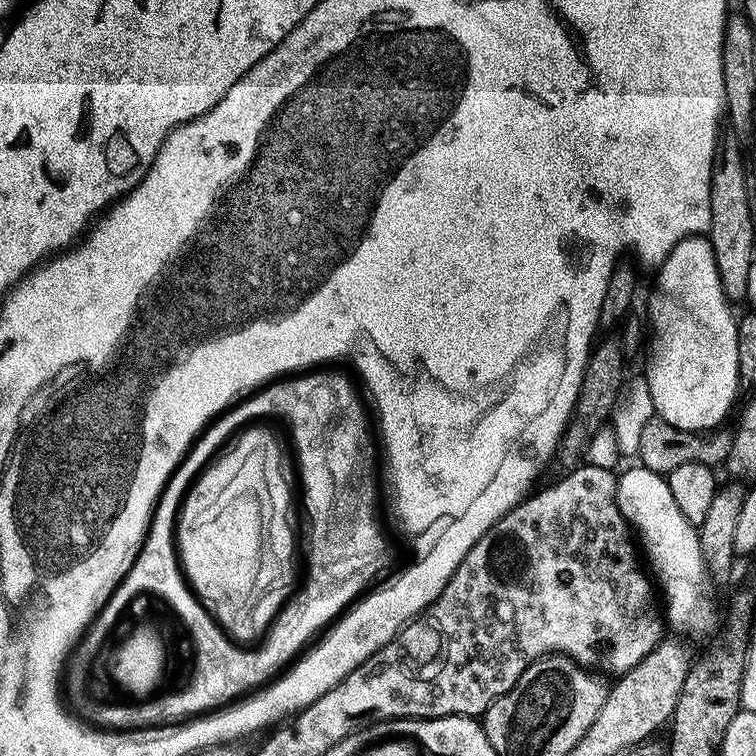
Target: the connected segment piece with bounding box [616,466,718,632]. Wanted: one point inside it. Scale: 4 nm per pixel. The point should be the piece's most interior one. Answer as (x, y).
(672, 545)

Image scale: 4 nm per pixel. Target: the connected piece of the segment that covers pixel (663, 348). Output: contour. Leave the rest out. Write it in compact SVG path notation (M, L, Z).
M685 235L672 245L663 257L664 265L656 276L656 289L648 300L647 323L652 323L652 349L648 352L648 379L650 397L656 407L655 415L670 422L683 432L707 433L707 428L716 428L728 416L736 392L741 391L738 378L738 320L732 317L733 305L720 281L720 271L711 239L707 235Z

